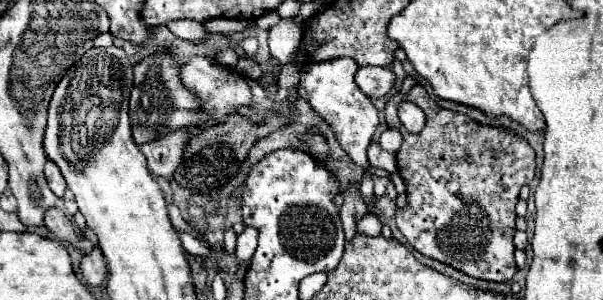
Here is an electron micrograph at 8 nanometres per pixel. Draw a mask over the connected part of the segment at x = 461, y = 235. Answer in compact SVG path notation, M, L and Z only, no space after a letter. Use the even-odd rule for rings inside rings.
M415 84L405 98L401 94L391 96L385 104L385 120L389 128L397 128L403 136L403 144L397 152L397 170L407 186L407 206L397 208L397 226L409 244L423 256L445 262L473 278L509 282L517 272L513 258L515 204L519 200L521 186L531 184L535 178L535 150L529 142L513 130L479 124L461 112L437 106L421 84ZM401 100L409 100L425 112L427 124L419 134L401 130L401 122L397 118Z

